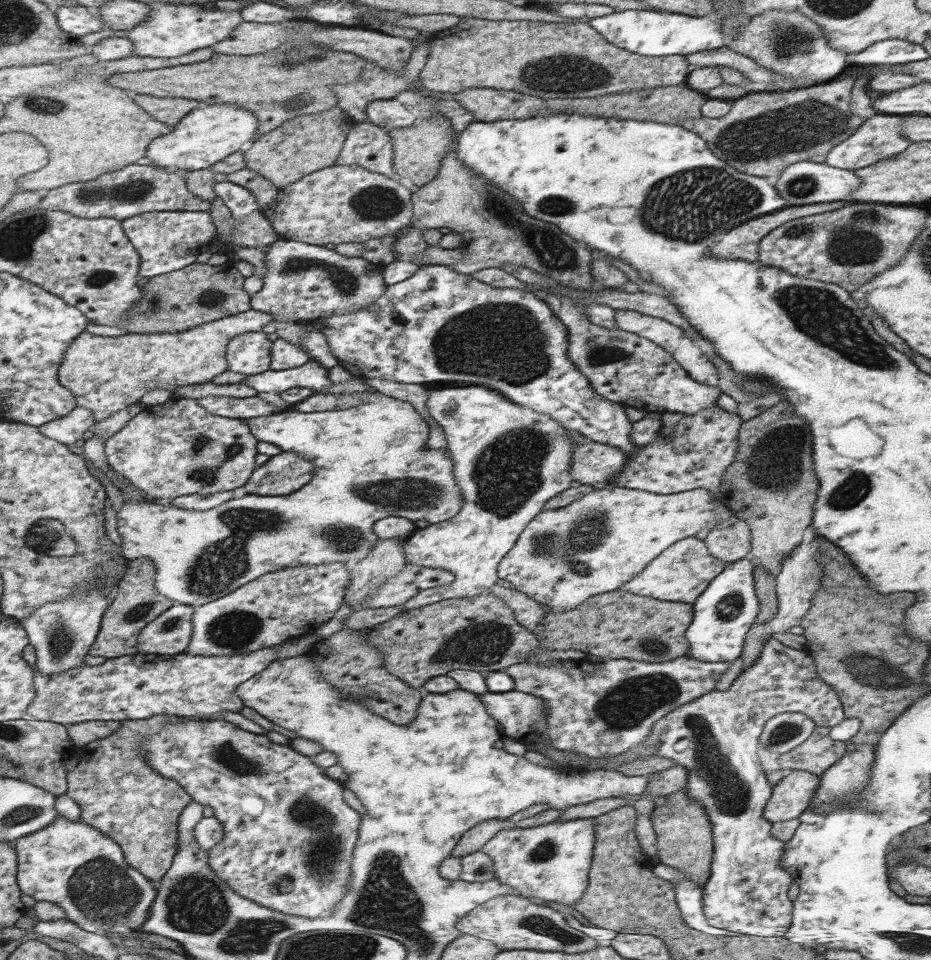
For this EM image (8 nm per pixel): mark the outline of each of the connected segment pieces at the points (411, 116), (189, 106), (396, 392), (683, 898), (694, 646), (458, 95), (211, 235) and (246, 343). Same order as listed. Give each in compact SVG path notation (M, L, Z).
M378 99L368 103L366 116L376 126L388 128L412 127L420 121L415 112L397 99Z
M134 94L134 96L138 104L144 106L152 116L175 127L193 110L204 105L202 101L188 98L164 98L147 94Z
M382 378L362 379L366 385L376 389L378 393L384 393L386 396L394 397L396 400L409 401L418 412L422 412L426 423L430 423L433 418L426 407L428 407L428 390L423 385L398 383Z
M664 862L654 865L652 870L658 878L675 884L675 900L684 926L688 924L690 928L698 929L698 932L706 932L707 935L724 939L728 934L726 930L710 926L706 916L704 916L702 907L703 886L698 886L684 872L680 872L673 865L666 865Z
M748 556L726 564L725 570L693 603L693 623L686 633L690 644L689 658L710 663L733 663L742 655L747 633L760 612L754 569Z
M466 88L454 93L454 98L464 109L473 112L476 121L524 120L546 108L544 98L495 88Z
M148 212L128 218L122 224L126 236L137 245L138 254L142 256L141 276L147 281L196 263L198 256L208 252L218 236L218 228L210 212Z
M246 332L230 343L229 364L234 372L257 375L273 367L273 346L276 338L266 332Z

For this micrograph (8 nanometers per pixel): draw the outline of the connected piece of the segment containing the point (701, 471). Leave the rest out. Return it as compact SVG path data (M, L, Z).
M717 404L698 411L697 414L681 414L681 420L672 435L664 438L664 435L660 434L654 441L631 452L632 455L627 455L629 462L618 478L613 480L612 486L661 495L706 488L718 499L722 499L725 491L724 474L736 458L742 423L737 412L723 410Z

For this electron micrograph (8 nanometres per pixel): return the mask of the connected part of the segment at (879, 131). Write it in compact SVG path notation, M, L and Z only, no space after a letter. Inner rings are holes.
M876 114L862 124L862 128L858 128L849 139L838 144L831 151L825 160L826 164L834 164L833 168L849 169L856 172L863 167L870 167L873 164L880 163L897 155L901 155L909 149L912 143L905 136L905 130L902 128L902 118L900 115Z

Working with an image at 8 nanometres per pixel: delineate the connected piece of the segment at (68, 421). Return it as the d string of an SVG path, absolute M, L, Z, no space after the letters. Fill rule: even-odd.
M79 406L72 414L44 424L41 431L54 440L75 445L86 436L86 432L91 431L96 425L97 419L94 411L88 407Z

